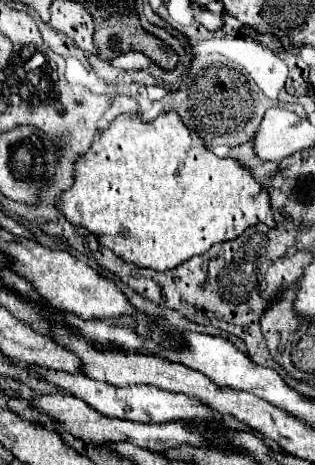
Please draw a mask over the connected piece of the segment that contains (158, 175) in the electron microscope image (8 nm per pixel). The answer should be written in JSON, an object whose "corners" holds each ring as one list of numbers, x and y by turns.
{"corners":[[166,111,162,115,158,115,154,121,146,123,142,121,138,115,120,115,116,117,108,129,104,129,100,133,100,137,92,143,90,151,84,153,78,161,76,161,76,169,74,169,74,185,70,191,66,191,62,197,60,197,60,211,66,215,66,219,74,225,82,225,86,227,90,233,94,233,98,237,98,241,108,247,110,251,114,251,118,257,122,257,124,261,128,263,134,263,138,267,148,267,148,269,154,269,154,271,166,271,166,269,174,269,178,265,182,265,184,261,196,257,196,255,204,255,206,251,210,251,212,245,216,243,222,243,222,241,232,241,236,237,240,237,250,225,258,225,258,223,264,223,268,227,276,227,276,221,274,221,274,215,272,215,272,203,270,203,270,195,268,191,254,179,252,171,238,159,232,159,232,157,218,157,214,155,206,145,204,145,204,139,186,129,186,125,182,123,180,115,176,111]]}

